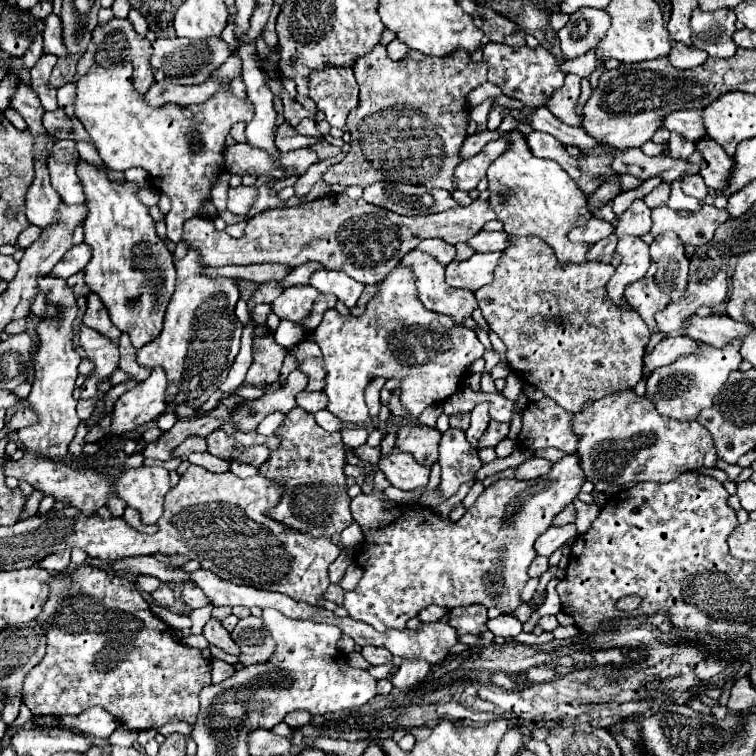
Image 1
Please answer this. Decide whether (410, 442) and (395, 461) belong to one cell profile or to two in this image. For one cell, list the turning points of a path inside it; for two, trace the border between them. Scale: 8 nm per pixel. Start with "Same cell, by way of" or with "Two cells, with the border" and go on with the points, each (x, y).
Two cells, with the border (395, 447), (398, 448), (399, 451), (410, 453), (422, 466), (427, 466), (428, 468), (431, 468)

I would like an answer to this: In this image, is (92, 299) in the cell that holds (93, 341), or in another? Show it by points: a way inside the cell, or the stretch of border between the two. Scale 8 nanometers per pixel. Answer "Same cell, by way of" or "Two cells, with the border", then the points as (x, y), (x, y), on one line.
Two cells, with the border (83, 323), (86, 324), (86, 326), (90, 326), (90, 328), (95, 328), (104, 336), (107, 336), (108, 338), (111, 338), (112, 340), (118, 342)

